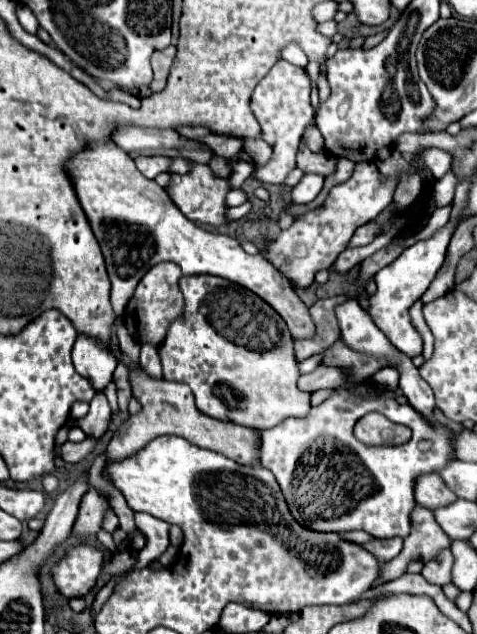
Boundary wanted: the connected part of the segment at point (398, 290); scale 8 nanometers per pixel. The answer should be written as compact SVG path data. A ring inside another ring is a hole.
M459 219L447 223L443 229L439 229L433 237L425 239L425 241L417 241L415 245L407 247L393 263L389 263L387 267L383 267L377 275L375 275L375 283L377 283L377 293L371 297L371 307L369 307L369 315L373 317L373 321L377 323L377 327L393 341L393 345L397 349L401 349L405 355L415 357L421 353L423 343L419 333L413 329L411 319L409 319L409 307L415 299L419 299L427 287L431 285L431 281L435 279L435 273L439 271L439 267L445 261L445 253L447 253L447 245L451 241L451 235L457 227Z

